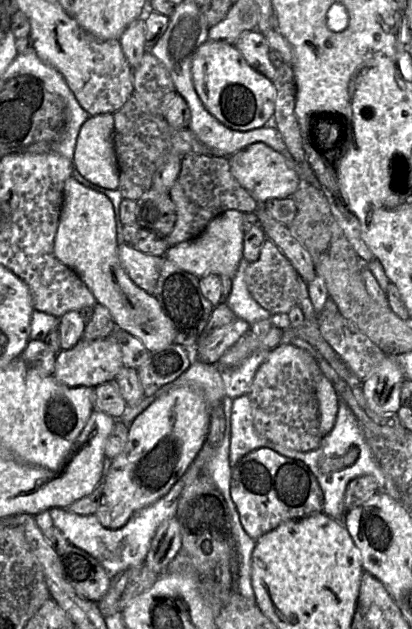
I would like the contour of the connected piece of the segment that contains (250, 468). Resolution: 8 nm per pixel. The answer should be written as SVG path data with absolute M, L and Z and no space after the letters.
M266 447L247 453L233 466L231 496L245 532L255 541L285 522L323 513L324 507L323 491L310 468Z

